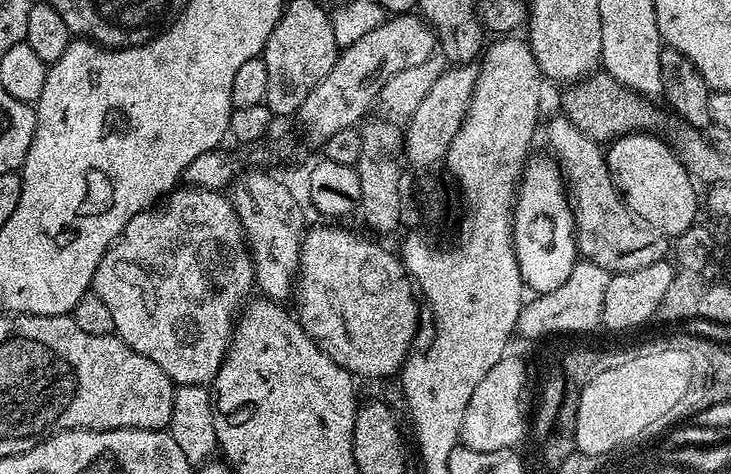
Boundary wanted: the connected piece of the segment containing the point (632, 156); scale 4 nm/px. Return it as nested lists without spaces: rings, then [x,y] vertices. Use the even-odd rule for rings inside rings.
[[[631,132],[628,136],[619,136],[607,145],[606,159],[610,179],[620,191],[626,207],[638,214],[642,222],[650,222],[654,230],[674,238],[697,223],[697,185],[684,169],[684,163],[676,157],[675,151],[665,141],[664,145],[660,138],[659,135],[647,132]]]

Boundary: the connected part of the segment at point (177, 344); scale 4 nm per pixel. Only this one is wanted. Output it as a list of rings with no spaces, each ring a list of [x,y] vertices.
[[[180,186],[167,197],[166,203],[168,205],[165,208],[153,206],[146,212],[134,214],[134,218],[130,218],[130,222],[126,222],[126,230],[122,230],[122,234],[112,243],[110,250],[106,250],[102,262],[98,262],[98,270],[94,270],[91,291],[96,292],[98,298],[102,298],[103,304],[109,308],[110,314],[114,318],[115,335],[120,337],[123,344],[130,346],[130,350],[142,354],[142,358],[150,358],[150,362],[162,366],[162,370],[166,370],[166,374],[172,379],[173,385],[199,384],[208,386],[218,374],[224,356],[228,353],[234,321],[237,319],[242,305],[254,292],[256,275],[252,265],[252,253],[248,247],[248,241],[244,238],[244,227],[240,224],[232,201],[223,191]]]

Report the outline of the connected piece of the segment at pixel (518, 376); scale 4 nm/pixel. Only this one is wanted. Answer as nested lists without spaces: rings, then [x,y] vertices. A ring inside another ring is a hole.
[[[512,354],[505,355],[478,382],[474,394],[470,397],[470,406],[466,406],[466,418],[462,418],[460,444],[470,450],[515,449],[516,443],[526,436],[526,418],[524,420],[524,391],[528,388],[528,368]]]

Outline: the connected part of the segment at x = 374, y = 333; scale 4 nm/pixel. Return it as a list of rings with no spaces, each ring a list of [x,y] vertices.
[[[309,227],[300,247],[300,269],[296,271],[293,297],[296,317],[304,332],[332,361],[354,376],[395,377],[413,351],[412,339],[420,324],[420,312],[422,316],[418,293],[399,255],[387,252],[364,236],[355,236],[344,228]]]

